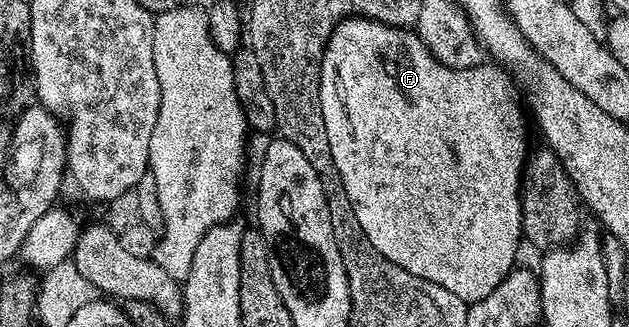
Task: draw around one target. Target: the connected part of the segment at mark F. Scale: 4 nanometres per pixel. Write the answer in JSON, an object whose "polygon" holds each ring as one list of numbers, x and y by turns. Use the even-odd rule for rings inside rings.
{"polygon":[[348,17,335,26,327,42,319,92,321,117,325,117,325,133,333,153,333,165,337,165,337,173,341,173,341,185,345,185,349,205,353,205,353,213,357,213,357,221,361,229,365,229,365,237,373,241,373,249,377,249,381,257,393,261,393,265,401,265,401,269,413,273,413,277,433,281,433,285,449,289,449,293,461,297,469,305,489,297,489,293,493,293,493,289,497,289,497,285,501,285,501,281,505,281,507,274,516,266,515,258,519,255,519,243,523,239,519,197,529,146,527,119,519,108,520,96,512,76,502,66,491,61,480,62,478,67,446,67,431,56,431,51,414,30,390,27,375,19]]}

